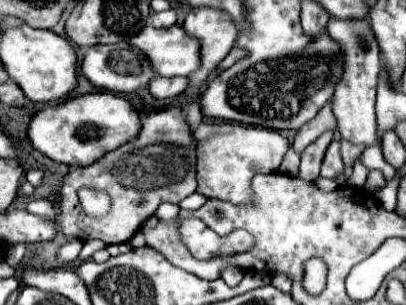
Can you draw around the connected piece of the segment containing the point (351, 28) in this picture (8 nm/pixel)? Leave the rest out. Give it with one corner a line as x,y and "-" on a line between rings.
330,18
328,22
328,34
342,44
344,54
344,74
342,80
336,86
334,98
332,98
332,110
338,120
338,132
344,140
352,144
362,146
374,146
380,144
378,136
378,124
376,124
376,86
378,86
378,74
382,70
382,52
376,44
376,36
370,28
370,20
342,20
342,18

